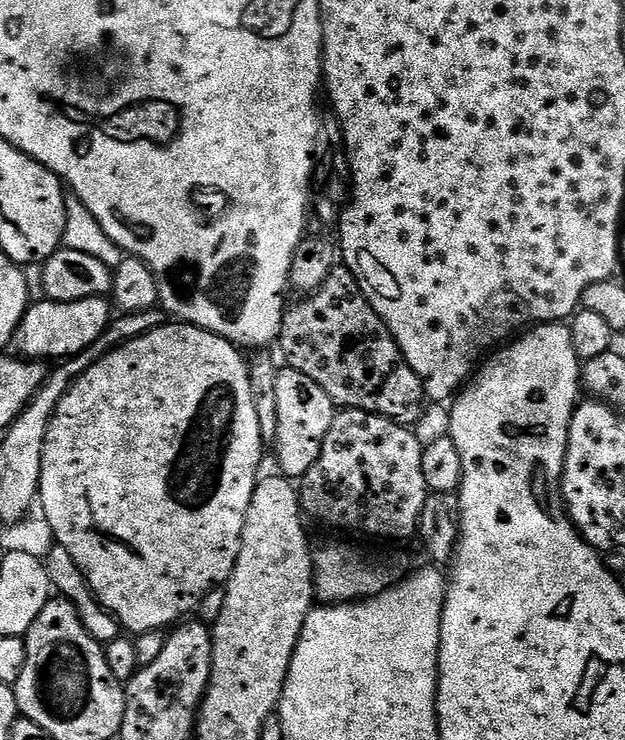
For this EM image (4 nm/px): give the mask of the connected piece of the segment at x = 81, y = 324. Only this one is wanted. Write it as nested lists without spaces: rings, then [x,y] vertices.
[[[95,296],[94,298],[82,298],[78,302],[58,302],[47,298],[40,298],[40,301],[33,303],[28,309],[28,313],[22,318],[18,333],[18,349],[21,357],[29,360],[39,360],[41,362],[63,362],[69,356],[77,356],[86,346],[98,342],[102,330],[114,319],[114,308],[105,297]]]

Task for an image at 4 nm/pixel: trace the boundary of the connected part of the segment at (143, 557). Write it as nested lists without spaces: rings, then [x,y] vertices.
[[[166,322],[161,328],[155,328],[126,342],[122,347],[107,352],[98,362],[94,362],[90,370],[86,370],[72,383],[72,389],[65,394],[62,402],[58,402],[56,413],[52,415],[42,450],[38,497],[39,507],[44,507],[42,516],[53,527],[55,543],[66,549],[70,558],[74,558],[74,562],[84,571],[84,576],[100,603],[122,622],[125,629],[167,629],[173,622],[183,621],[187,612],[194,611],[196,603],[211,588],[219,589],[227,585],[232,576],[240,553],[246,510],[250,506],[250,498],[262,472],[260,459],[263,458],[266,448],[266,441],[262,438],[258,426],[258,413],[254,411],[254,394],[250,394],[248,360],[240,356],[243,356],[241,349],[218,334],[208,332],[204,328],[196,328],[192,324]]]

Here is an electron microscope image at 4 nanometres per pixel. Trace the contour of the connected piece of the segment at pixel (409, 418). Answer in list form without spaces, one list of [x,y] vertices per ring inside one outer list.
[[[343,266],[336,267],[318,291],[297,300],[300,300],[297,304],[287,305],[278,341],[278,348],[284,351],[284,356],[288,359],[285,360],[287,367],[306,374],[306,378],[314,378],[314,382],[318,382],[318,386],[326,390],[333,404],[341,409],[366,410],[390,418],[396,424],[415,426],[424,414],[424,382],[412,369],[410,362],[406,362],[398,342],[374,310],[374,306],[370,306],[370,302],[364,297],[364,291],[360,289],[352,271]]]

